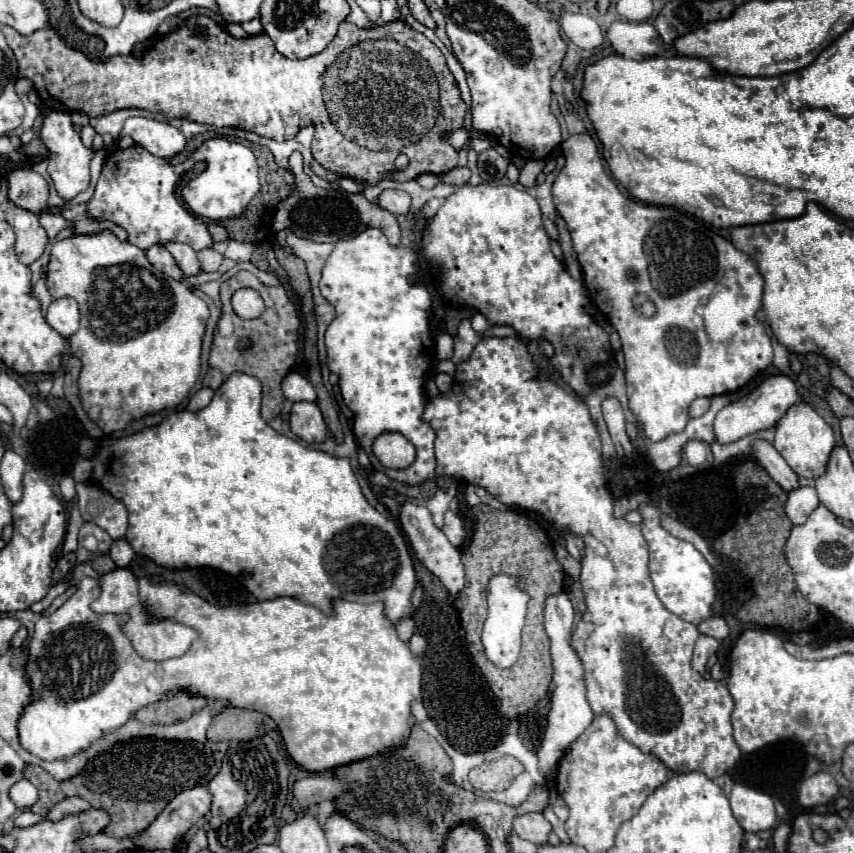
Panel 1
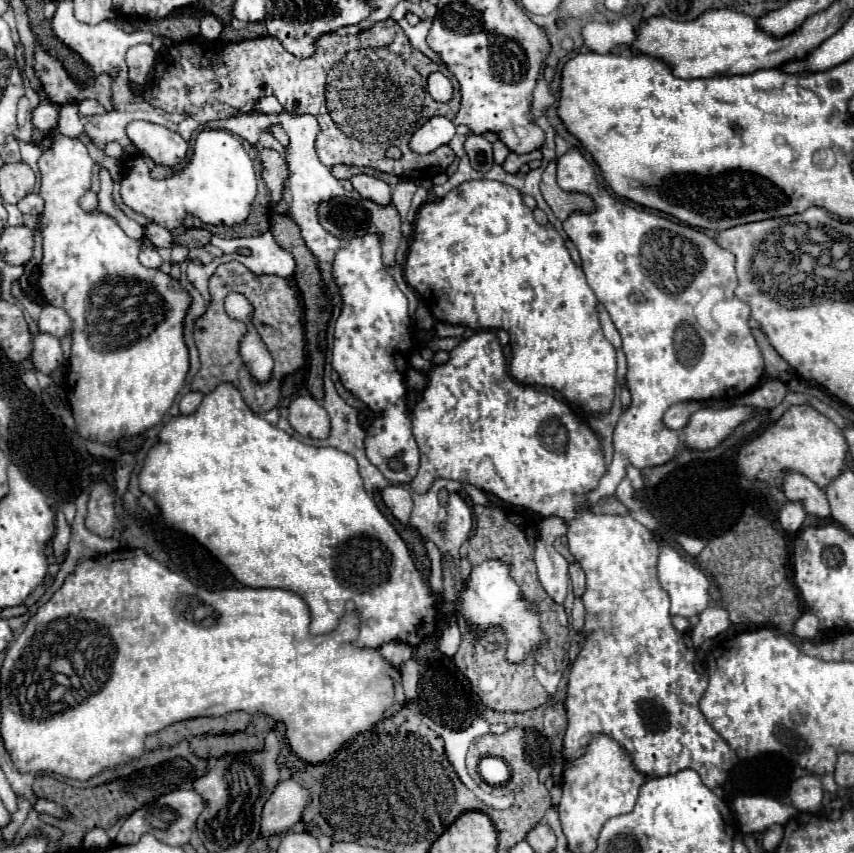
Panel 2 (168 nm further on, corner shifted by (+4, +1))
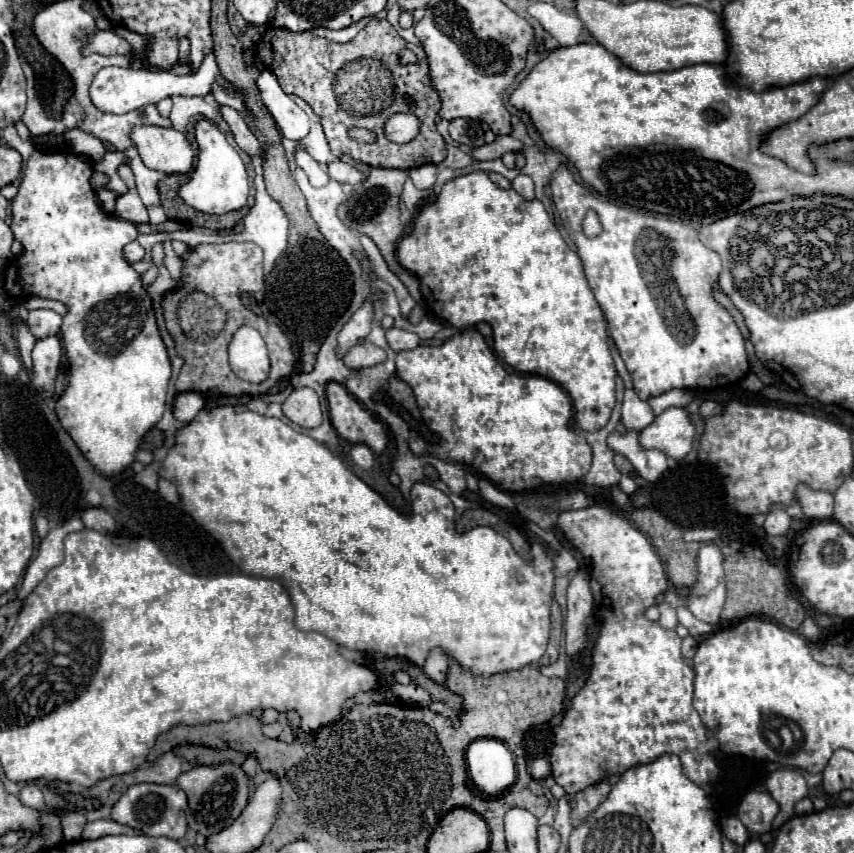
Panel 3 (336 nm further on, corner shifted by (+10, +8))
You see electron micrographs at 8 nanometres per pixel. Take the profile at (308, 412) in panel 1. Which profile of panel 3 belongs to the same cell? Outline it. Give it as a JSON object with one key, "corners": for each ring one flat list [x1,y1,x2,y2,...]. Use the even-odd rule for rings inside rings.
{"corners":[[312,388,294,390,282,404,282,410,290,422,302,428,318,428,322,424,320,398]]}

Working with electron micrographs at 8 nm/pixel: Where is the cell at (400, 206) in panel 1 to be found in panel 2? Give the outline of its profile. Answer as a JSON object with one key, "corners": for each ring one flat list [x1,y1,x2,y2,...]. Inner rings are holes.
{"corners":[[354,175,350,177,352,187,360,193,362,199,372,199,380,205,388,205,392,201,392,193,390,193,390,185,384,183,378,177,372,175]]}

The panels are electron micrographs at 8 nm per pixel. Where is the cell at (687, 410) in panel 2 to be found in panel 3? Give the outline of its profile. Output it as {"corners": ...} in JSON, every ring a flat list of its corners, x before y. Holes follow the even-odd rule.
{"corners":[[624,388,624,406,622,406,622,422,626,428,644,430,656,420,648,402,642,402,634,390]]}

